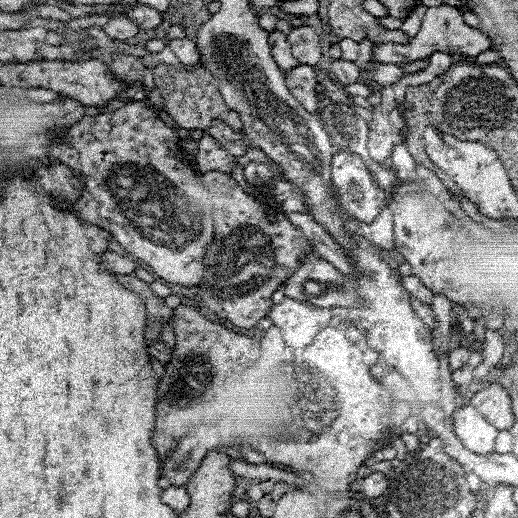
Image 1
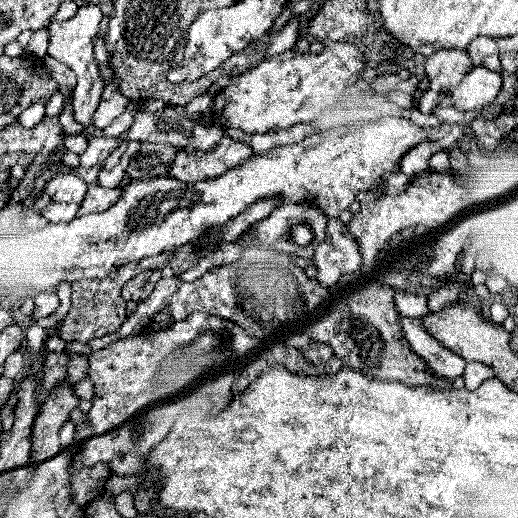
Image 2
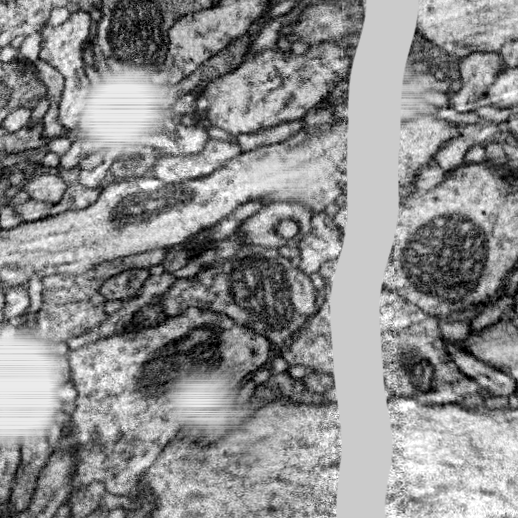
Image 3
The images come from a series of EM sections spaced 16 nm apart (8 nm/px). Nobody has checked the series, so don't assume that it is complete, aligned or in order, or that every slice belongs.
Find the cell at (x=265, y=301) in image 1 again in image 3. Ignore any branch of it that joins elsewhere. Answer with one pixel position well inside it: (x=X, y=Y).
(x=258, y=288)

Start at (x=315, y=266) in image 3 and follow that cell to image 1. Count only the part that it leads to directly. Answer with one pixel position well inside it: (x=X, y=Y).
(x=299, y=324)

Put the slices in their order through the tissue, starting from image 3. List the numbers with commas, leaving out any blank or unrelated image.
3, 2, 1

